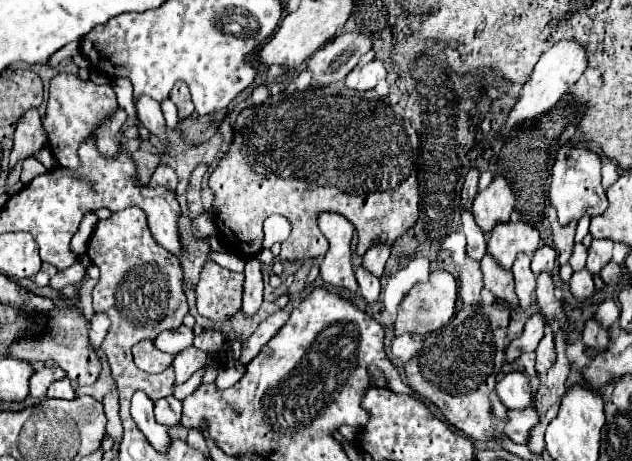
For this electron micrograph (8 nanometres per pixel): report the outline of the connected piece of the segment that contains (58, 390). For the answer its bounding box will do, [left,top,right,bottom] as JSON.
[47,378,77,400]

